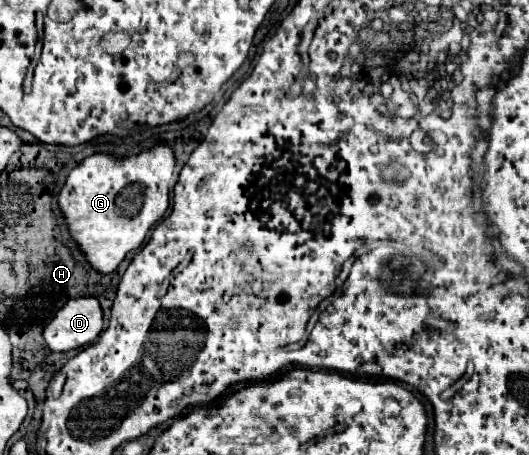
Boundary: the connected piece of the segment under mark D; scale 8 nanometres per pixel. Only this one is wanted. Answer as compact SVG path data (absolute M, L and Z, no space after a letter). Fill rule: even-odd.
M96 297L70 299L54 319L44 327L42 335L50 351L70 351L90 345L102 331L102 309Z

